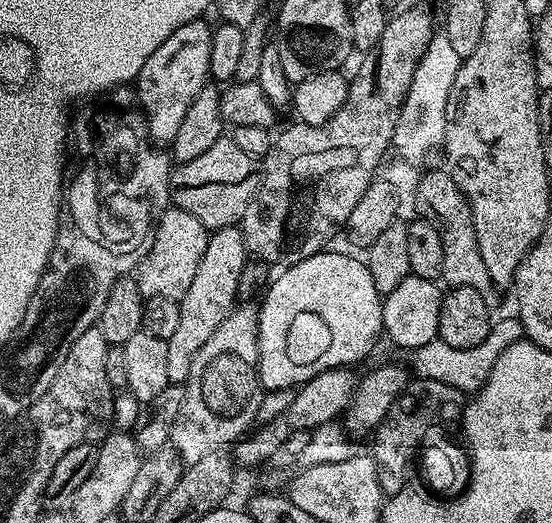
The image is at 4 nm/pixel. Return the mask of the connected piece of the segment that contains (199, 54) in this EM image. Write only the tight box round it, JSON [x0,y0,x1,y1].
[133,18,212,145]

